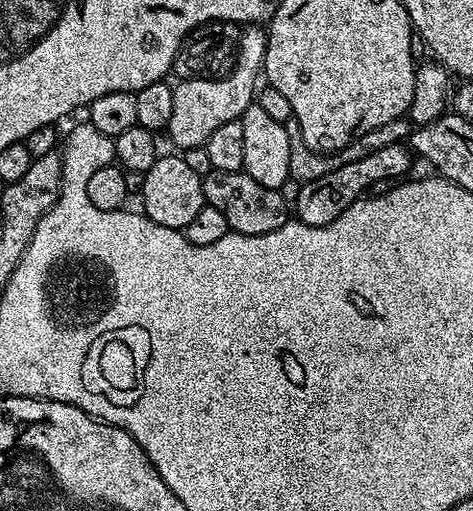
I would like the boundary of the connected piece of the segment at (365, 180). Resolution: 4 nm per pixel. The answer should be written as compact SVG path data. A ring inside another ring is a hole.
M406 143L381 146L381 150L373 150L373 154L365 154L365 158L357 158L353 162L345 162L329 174L321 174L321 178L304 180L300 183L299 193L293 201L294 215L303 224L309 226L325 226L333 222L333 218L341 215L353 201L360 199L372 186L373 182L381 179L395 179L406 177L411 168L413 153Z

